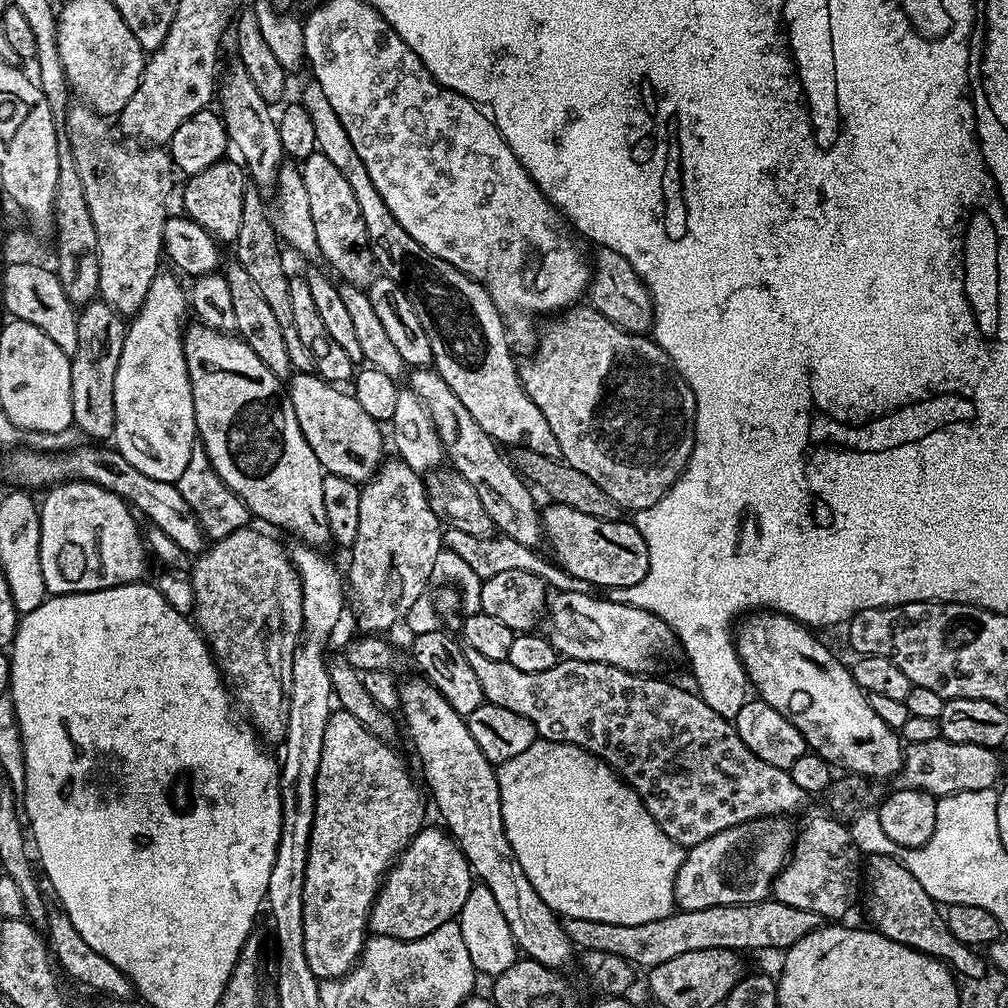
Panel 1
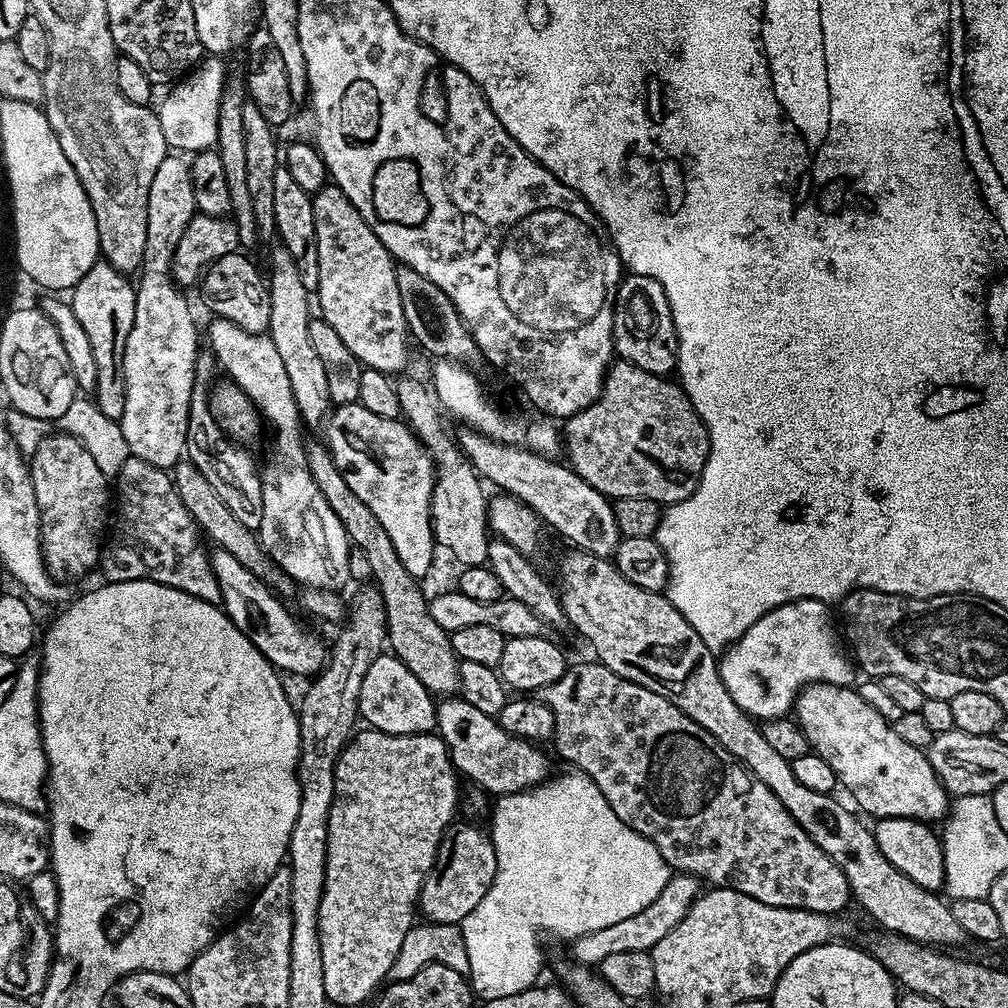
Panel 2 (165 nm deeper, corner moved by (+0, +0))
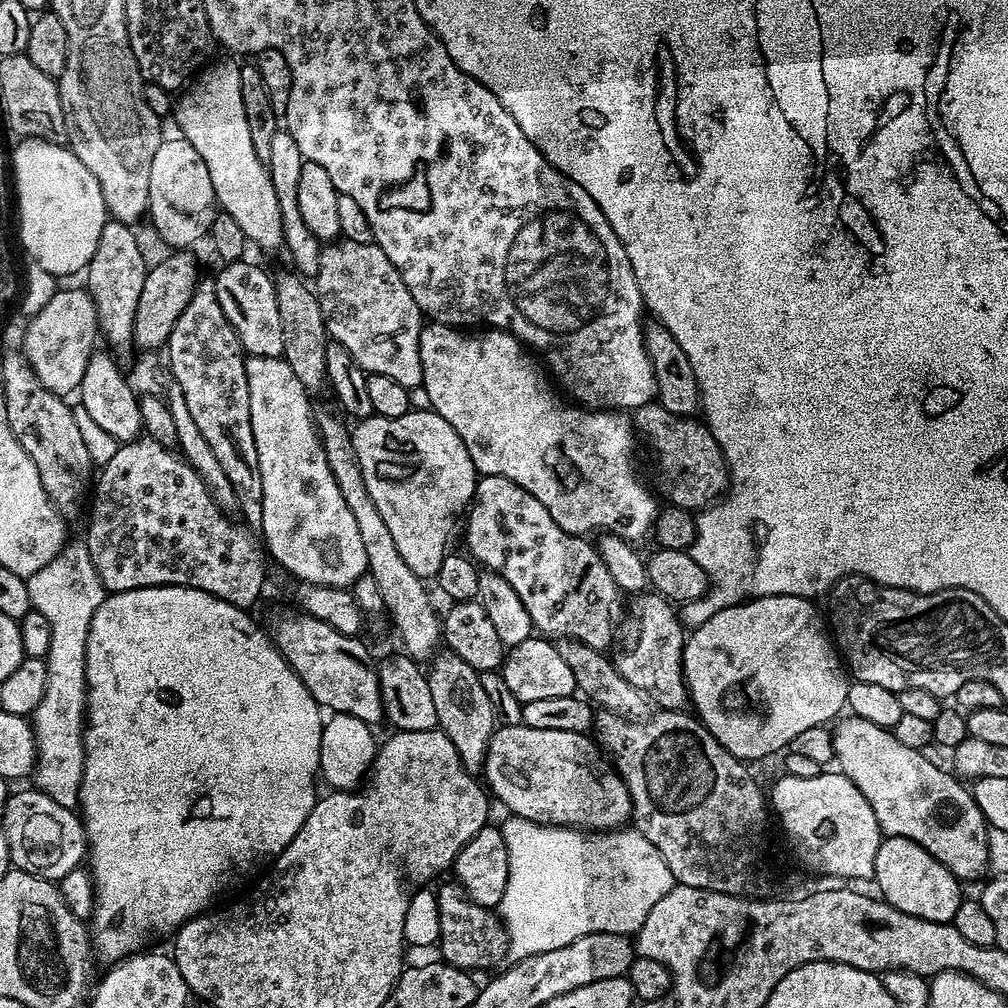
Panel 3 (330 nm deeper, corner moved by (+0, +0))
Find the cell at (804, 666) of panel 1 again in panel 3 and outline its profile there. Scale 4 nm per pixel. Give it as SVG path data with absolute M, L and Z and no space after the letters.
M849 715L847 719L841 719L832 732L836 750L834 760L839 771L850 778L850 782L862 790L866 802L870 802L870 810L874 810L874 818L878 818L881 833L884 836L905 836L918 842L918 846L934 854L934 858L938 858L938 862L942 862L942 866L946 866L946 870L950 870L950 874L954 874L961 882L976 880L983 872L987 873L990 825L976 805L971 791L947 767L939 768L934 761L927 760L924 752L902 746L891 730L874 726L874 722L866 722L866 718Z

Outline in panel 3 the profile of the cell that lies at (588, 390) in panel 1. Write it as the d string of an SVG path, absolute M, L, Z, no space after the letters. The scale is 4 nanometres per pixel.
M653 402L635 409L634 427L643 439L644 436L648 439L656 455L656 468L660 471L659 495L664 495L669 505L703 510L725 495L730 484L728 463L707 423L691 416L670 414L659 402Z

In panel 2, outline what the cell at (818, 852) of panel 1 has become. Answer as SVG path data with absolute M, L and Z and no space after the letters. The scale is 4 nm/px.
M591 663L576 664L573 668L572 665L565 667L562 678L558 678L558 682L541 688L538 693L539 699L543 700L546 706L550 706L556 719L556 733L552 735L551 743L556 744L557 754L568 763L565 765L571 766L577 772L585 772L594 781L598 790L602 790L602 798L610 802L610 810L614 810L614 814L618 814L618 818L622 818L626 826L630 826L638 834L654 842L654 846L658 846L658 854L662 854L662 858L673 873L685 872L688 876L695 876L701 882L709 880L707 883L717 888L733 888L766 906L805 908L827 916L843 913L843 908L850 904L852 894L846 882L846 874L842 874L842 870L832 861L830 854L826 854L826 850L822 850L822 846L818 846L814 838L810 838L806 830L802 830L802 826L798 826L794 818L790 818L786 806L782 806L782 802L774 798L774 790L770 790L770 786L755 779L752 773L739 760L734 759L705 728L698 726L698 722L694 722L686 714L682 714L682 710L678 710L674 702L662 698L662 694L654 690L646 690L646 686L638 686L634 682L623 680L604 664Z

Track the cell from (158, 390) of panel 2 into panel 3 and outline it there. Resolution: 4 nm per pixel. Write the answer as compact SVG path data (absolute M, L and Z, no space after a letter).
M181 136L164 138L154 154L150 166L150 198L148 220L152 222L159 238L172 250L180 250L196 243L211 233L214 218L218 214L216 195L210 172L198 155L198 150Z

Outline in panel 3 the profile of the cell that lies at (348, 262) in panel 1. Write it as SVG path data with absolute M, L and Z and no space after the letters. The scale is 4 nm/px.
M337 239L321 247L318 274L314 277L314 291L322 306L322 318L329 337L335 343L350 350L350 358L368 374L386 374L394 382L402 382L409 390L416 390L424 383L424 367L420 357L420 330L422 313L418 302L410 294L402 274L386 258L386 254L375 242Z

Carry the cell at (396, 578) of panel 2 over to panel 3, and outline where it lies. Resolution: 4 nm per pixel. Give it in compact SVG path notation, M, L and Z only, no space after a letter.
M440 651L431 657L432 669L429 667L426 672L436 722L439 731L454 742L454 750L458 750L458 758L466 771L476 776L484 769L488 743L498 727L494 706L490 706L490 698L486 698L486 690L482 690L480 673L472 669L470 662L462 662L453 652Z

